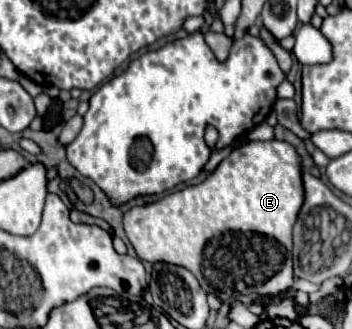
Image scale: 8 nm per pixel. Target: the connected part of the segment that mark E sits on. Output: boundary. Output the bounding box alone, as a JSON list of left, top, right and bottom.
[122,138,304,302]

